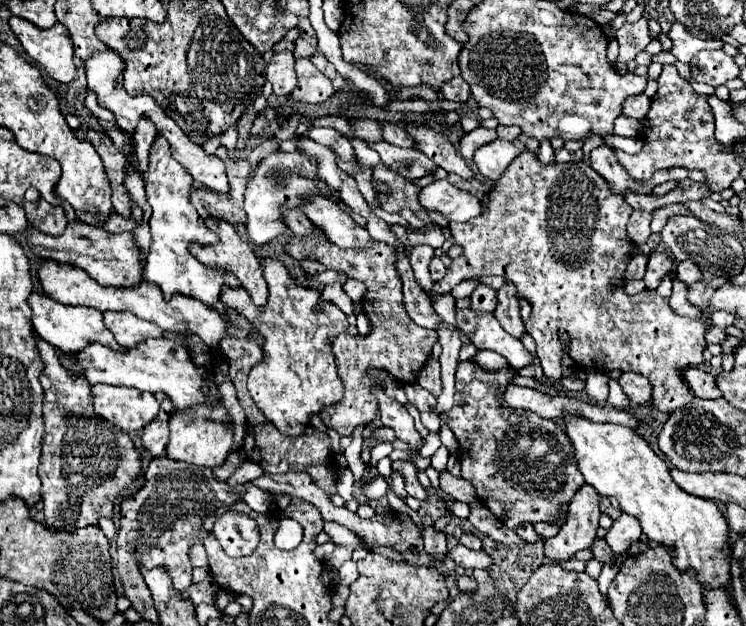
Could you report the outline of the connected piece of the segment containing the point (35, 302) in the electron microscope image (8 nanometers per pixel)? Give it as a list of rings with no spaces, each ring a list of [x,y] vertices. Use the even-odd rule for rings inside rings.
[[[36,292],[30,294],[28,304],[34,312],[32,324],[34,324],[36,332],[46,342],[50,342],[52,346],[56,346],[64,352],[78,352],[78,350],[84,350],[84,346],[90,346],[90,344],[102,344],[102,346],[108,346],[108,348],[118,350],[118,352],[128,350],[112,338],[112,332],[104,326],[102,312],[98,312],[98,310],[92,310],[88,306],[66,306],[66,304],[60,304],[56,300],[44,296],[44,294],[36,294]]]

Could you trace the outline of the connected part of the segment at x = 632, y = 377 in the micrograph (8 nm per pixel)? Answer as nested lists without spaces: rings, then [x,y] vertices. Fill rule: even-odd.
[[[622,372],[622,376],[618,378],[618,384],[622,386],[624,394],[636,402],[636,404],[646,404],[652,396],[650,392],[650,382],[648,378],[644,378],[642,374],[636,374],[636,372]]]

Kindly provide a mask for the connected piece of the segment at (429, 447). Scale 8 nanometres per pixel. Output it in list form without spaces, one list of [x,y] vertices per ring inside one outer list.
[[[430,432],[426,438],[424,438],[424,446],[422,446],[422,452],[420,452],[420,456],[426,456],[426,458],[430,458],[440,446],[442,446],[442,442],[440,442],[440,434],[438,432]]]

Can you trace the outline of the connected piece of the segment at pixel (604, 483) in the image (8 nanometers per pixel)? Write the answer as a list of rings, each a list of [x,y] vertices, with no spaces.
[[[564,414],[564,432],[572,442],[578,470],[602,496],[614,496],[620,510],[640,520],[642,532],[664,546],[674,546],[674,562],[680,570],[692,566],[702,586],[730,586],[728,524],[712,500],[692,496],[670,478],[668,464],[656,456],[646,438],[632,428],[598,424],[574,414]]]

